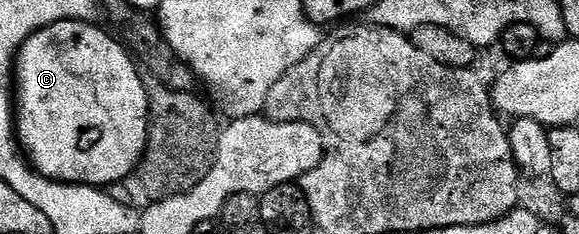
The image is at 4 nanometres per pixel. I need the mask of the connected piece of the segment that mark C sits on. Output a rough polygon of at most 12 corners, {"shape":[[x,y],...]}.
{"shape":[[57,21],[16,58],[36,172],[110,187],[139,168],[150,94],[127,46]]}

